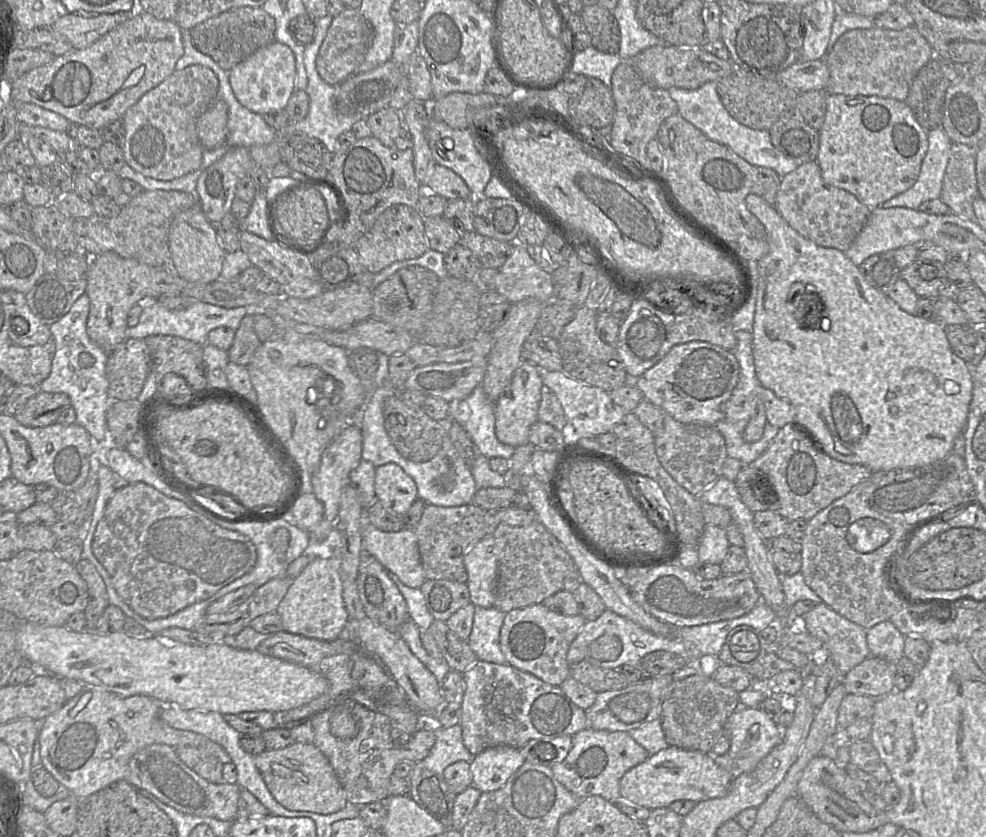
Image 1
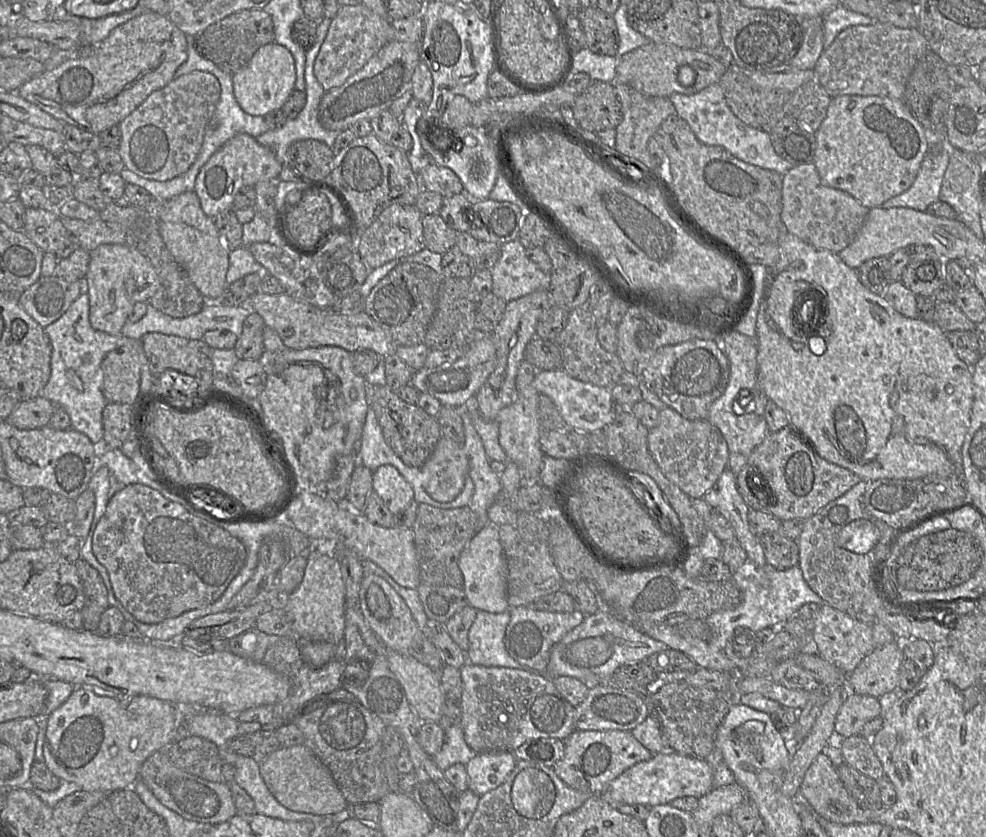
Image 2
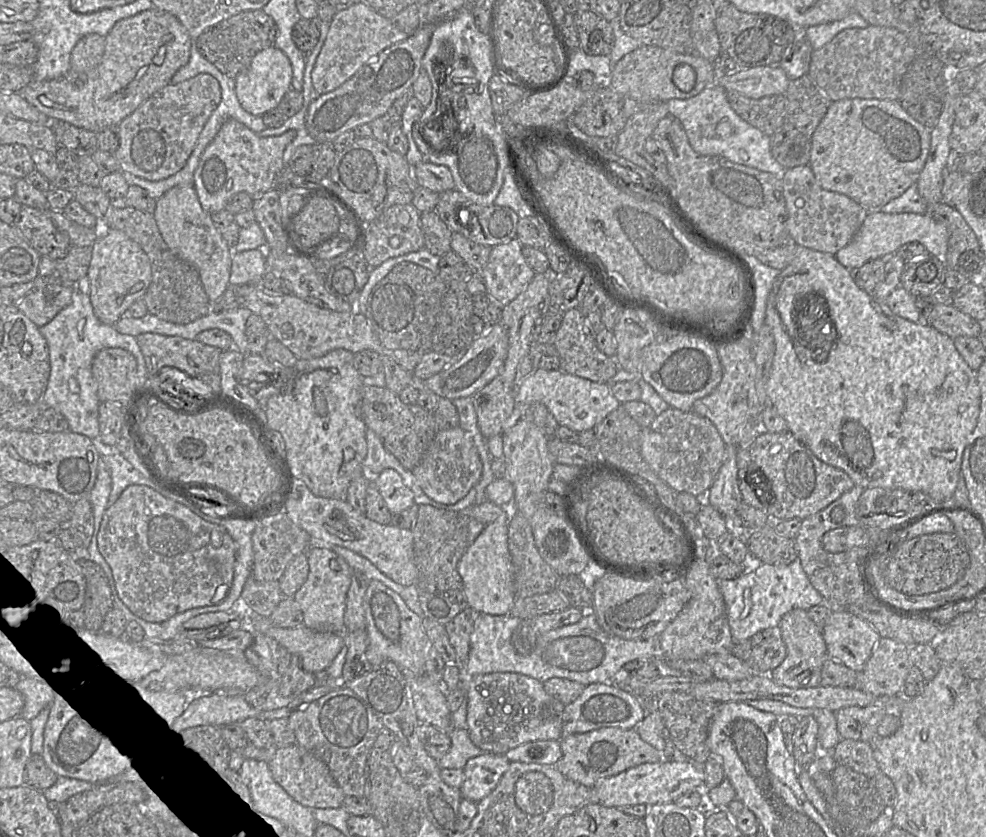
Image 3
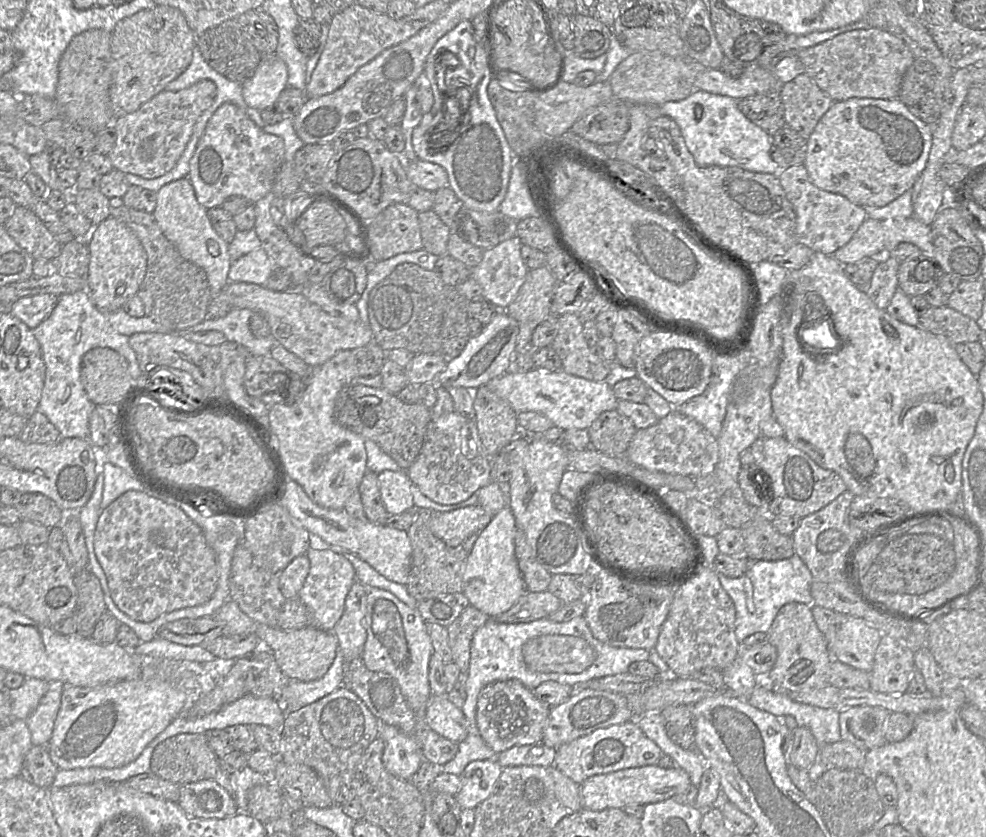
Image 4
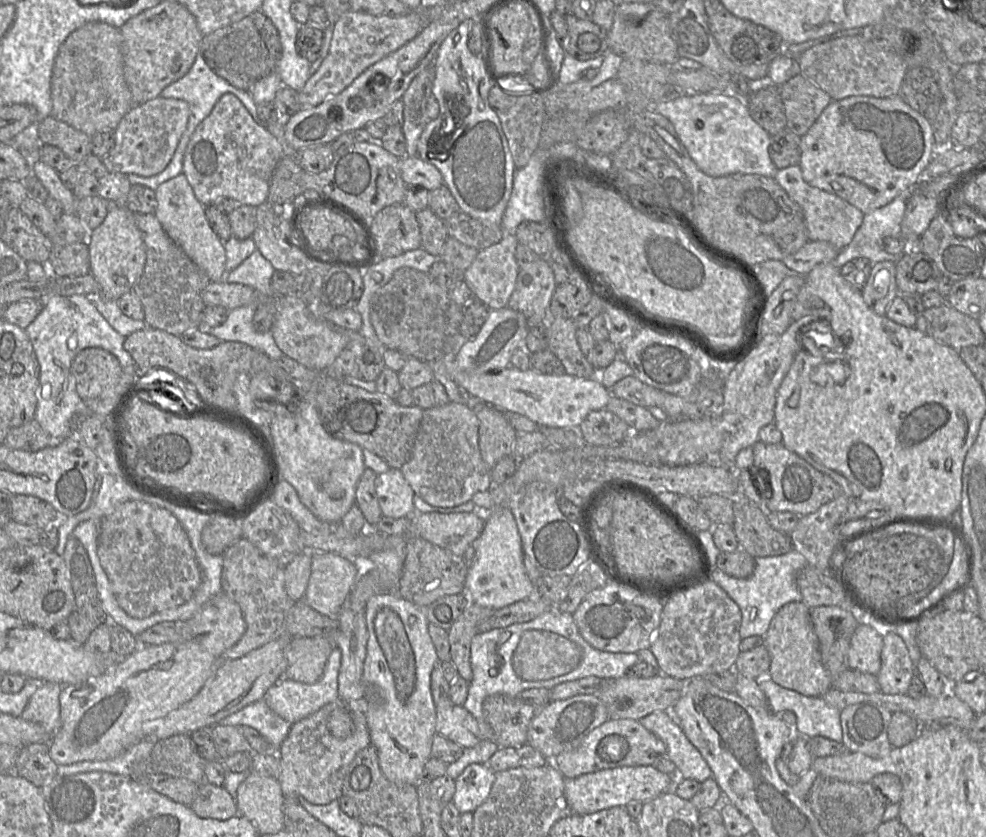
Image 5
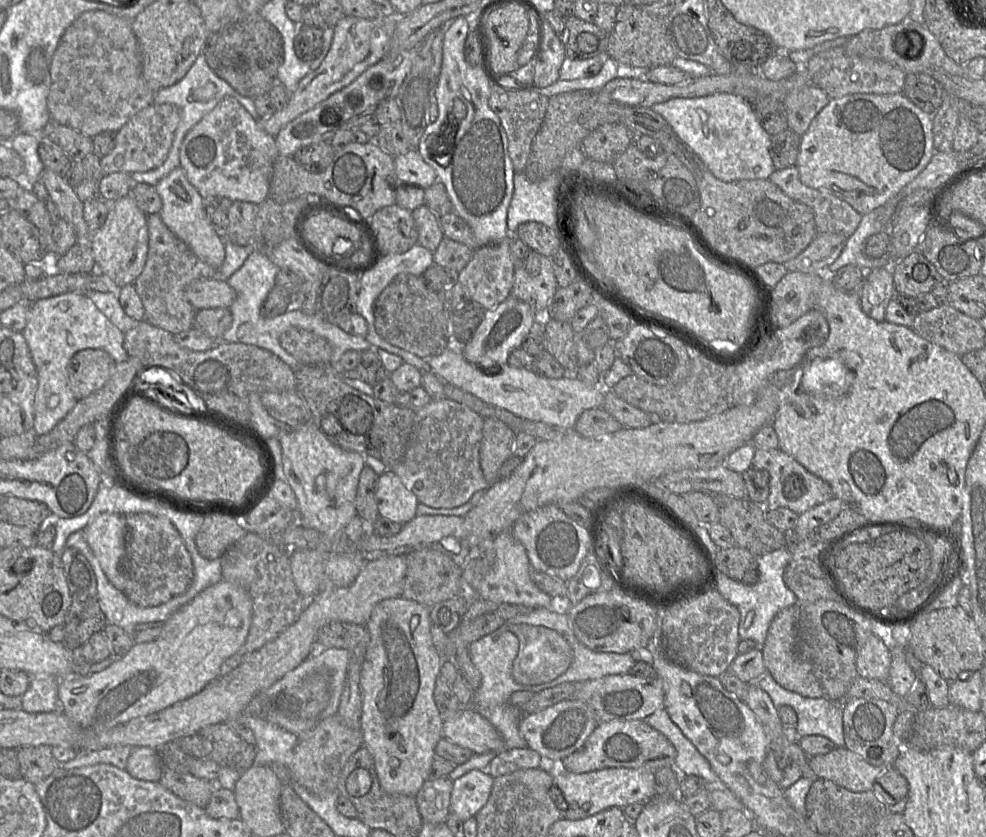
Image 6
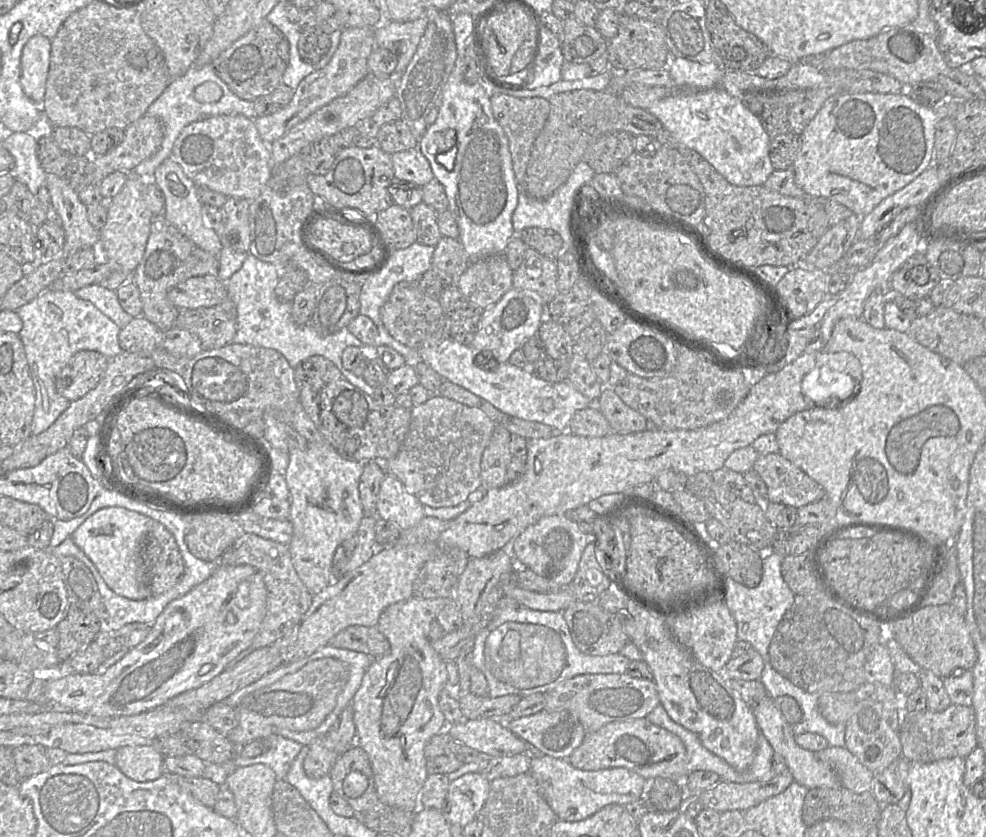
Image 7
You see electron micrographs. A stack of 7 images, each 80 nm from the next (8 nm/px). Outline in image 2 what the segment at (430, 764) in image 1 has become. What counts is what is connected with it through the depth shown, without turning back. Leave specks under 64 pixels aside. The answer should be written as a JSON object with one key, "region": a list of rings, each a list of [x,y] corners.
{"region":[[[443,716],[439,721],[445,731],[445,740],[440,751],[431,756],[441,771],[460,763],[466,765],[477,753],[465,741],[460,719],[451,719]]]}

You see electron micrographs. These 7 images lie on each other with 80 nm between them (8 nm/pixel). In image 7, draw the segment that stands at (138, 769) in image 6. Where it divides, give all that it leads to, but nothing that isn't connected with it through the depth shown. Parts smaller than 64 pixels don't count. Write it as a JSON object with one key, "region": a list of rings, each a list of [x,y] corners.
{"region":[[[152,745],[125,746],[116,750],[116,766],[137,782],[153,781],[165,772],[162,756]]]}

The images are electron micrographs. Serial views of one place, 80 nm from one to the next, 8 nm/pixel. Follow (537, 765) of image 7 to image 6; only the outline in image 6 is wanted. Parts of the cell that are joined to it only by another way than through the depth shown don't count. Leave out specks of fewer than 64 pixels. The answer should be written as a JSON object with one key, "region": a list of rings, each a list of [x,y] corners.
{"region":[[[544,761],[542,769],[549,772],[554,780],[554,785],[562,792],[567,803],[564,818],[579,820],[593,816],[611,807],[624,808],[634,803],[646,803],[656,796],[654,771],[647,769],[633,769],[625,767],[605,768],[598,771],[575,774],[563,768],[559,762]]]}

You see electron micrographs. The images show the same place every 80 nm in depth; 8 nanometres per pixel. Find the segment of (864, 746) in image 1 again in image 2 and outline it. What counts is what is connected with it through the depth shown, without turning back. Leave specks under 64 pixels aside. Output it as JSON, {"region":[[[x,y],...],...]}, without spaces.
{"region":[[[861,735],[850,736],[841,740],[840,747],[845,763],[874,780],[887,777],[871,739]]]}

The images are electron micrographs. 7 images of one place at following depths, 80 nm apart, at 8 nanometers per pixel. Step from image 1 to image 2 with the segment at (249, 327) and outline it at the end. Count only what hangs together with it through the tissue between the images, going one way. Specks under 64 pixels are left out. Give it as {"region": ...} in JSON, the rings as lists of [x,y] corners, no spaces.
{"region":[[[252,311],[243,323],[241,335],[234,347],[238,359],[259,360],[265,351],[263,344],[263,330],[265,323],[262,317]]]}

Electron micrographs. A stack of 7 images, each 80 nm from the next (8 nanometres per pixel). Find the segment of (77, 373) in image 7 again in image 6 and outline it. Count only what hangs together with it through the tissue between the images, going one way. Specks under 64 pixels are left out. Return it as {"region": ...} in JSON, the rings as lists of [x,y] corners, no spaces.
{"region":[[[87,348],[73,355],[67,365],[68,385],[77,400],[102,388],[115,368],[113,358],[101,349]]]}

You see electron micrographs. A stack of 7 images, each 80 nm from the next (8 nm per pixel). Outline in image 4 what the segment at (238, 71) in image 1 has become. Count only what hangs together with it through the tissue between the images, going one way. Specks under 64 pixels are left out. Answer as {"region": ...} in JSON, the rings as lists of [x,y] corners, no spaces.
{"region":[[[275,54],[265,59],[254,75],[242,83],[242,93],[249,107],[261,111],[276,104],[279,95],[287,87],[287,66]]]}

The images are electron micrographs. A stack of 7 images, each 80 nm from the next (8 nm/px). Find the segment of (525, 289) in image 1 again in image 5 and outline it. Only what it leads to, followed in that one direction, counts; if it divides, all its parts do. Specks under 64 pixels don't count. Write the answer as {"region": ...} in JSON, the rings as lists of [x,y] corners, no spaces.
{"region":[[[504,233],[498,243],[479,250],[472,264],[464,271],[463,281],[472,290],[475,297],[490,310],[507,307],[515,289],[519,272],[519,266],[515,259],[515,250],[518,243],[515,234]]]}

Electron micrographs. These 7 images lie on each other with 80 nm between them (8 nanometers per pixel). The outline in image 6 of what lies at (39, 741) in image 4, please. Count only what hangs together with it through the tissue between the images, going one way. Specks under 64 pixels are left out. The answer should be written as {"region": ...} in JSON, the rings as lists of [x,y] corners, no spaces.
{"region":[[[50,676],[31,677],[30,685],[22,696],[22,710],[27,713],[49,713],[59,709],[59,679]]]}

